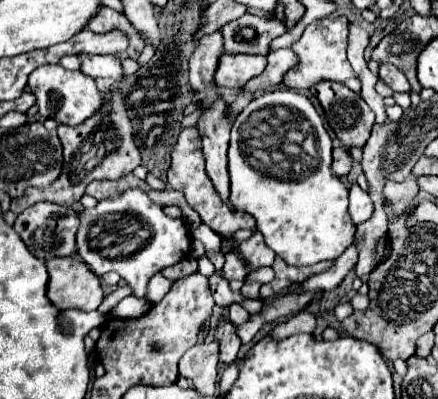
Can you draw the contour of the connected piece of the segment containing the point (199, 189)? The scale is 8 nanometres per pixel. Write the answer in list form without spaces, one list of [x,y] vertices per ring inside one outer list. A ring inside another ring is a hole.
[[[185,128],[181,130],[175,148],[171,150],[171,166],[167,170],[167,182],[173,190],[181,190],[189,202],[189,206],[201,216],[201,220],[219,236],[219,238],[229,238],[233,236],[239,228],[251,228],[255,230],[255,220],[245,214],[231,210],[225,202],[221,202],[221,196],[217,194],[215,186],[211,184],[207,172],[205,172],[205,158],[201,152],[201,138],[197,128]]]

